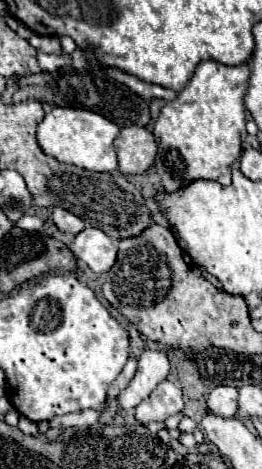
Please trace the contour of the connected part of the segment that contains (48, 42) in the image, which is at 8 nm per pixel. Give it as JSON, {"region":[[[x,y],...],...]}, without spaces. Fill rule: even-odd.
{"region":[[[33,35],[29,39],[29,43],[39,49],[39,51],[45,51],[45,53],[53,53],[53,55],[65,55],[61,45],[59,45],[59,39],[57,37],[43,37],[43,35]]]}

